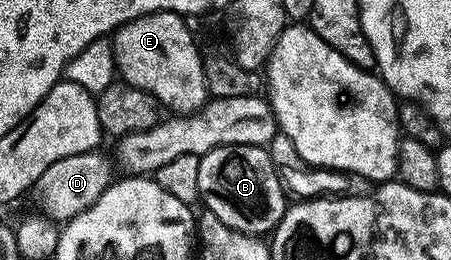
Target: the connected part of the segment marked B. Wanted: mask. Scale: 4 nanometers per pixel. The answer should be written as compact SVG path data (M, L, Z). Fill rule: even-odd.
M218 145L200 158L198 201L228 227L252 237L273 234L288 208L287 190L278 178L269 148L260 145Z

